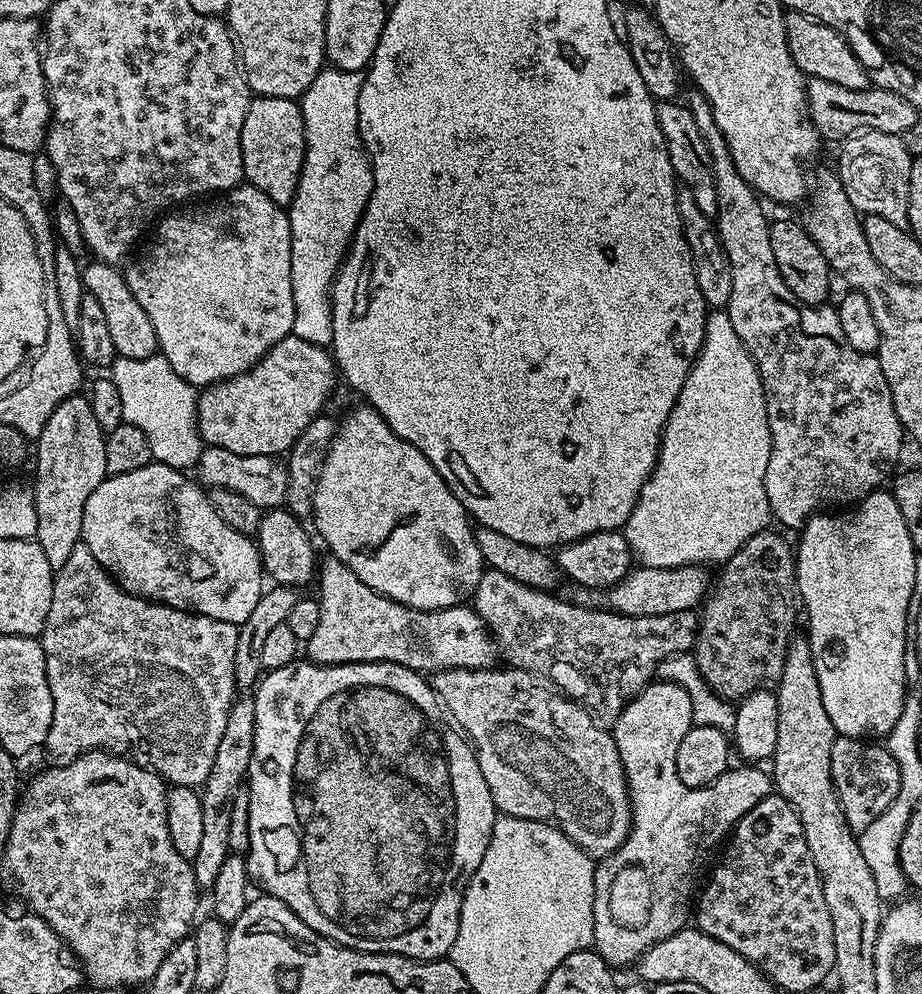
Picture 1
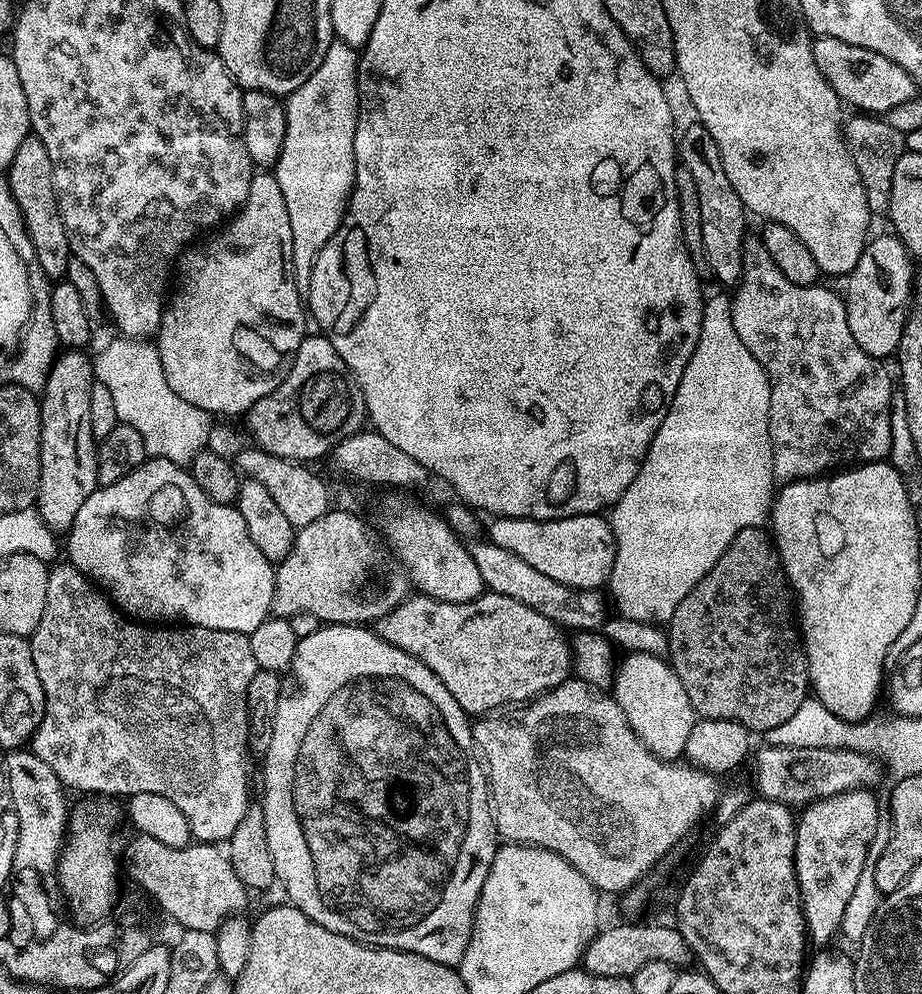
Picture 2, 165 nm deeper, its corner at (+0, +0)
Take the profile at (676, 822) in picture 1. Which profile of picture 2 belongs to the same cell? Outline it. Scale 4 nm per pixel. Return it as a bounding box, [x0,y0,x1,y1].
[610,652,698,762]

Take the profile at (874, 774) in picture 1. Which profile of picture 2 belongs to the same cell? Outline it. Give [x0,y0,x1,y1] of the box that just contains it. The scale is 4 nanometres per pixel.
[796,788,882,946]

